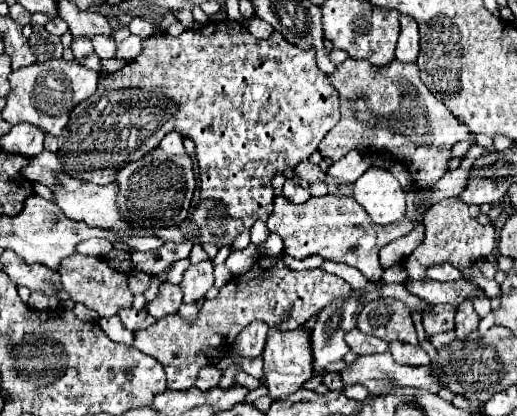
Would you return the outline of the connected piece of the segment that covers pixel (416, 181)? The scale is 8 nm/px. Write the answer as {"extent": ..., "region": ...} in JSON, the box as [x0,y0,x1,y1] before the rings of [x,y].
{"extent":[319,59,471,217],"region":[[[345,59],[337,71],[329,75],[339,91],[341,119],[319,143],[319,153],[329,159],[339,159],[347,151],[393,151],[395,159],[409,167],[411,185],[407,191],[407,215],[417,217],[413,203],[415,191],[431,187],[445,175],[451,145],[471,139],[469,127],[457,121],[455,115],[437,99],[419,79],[415,63],[393,61],[389,67],[373,67],[363,59]]]}

